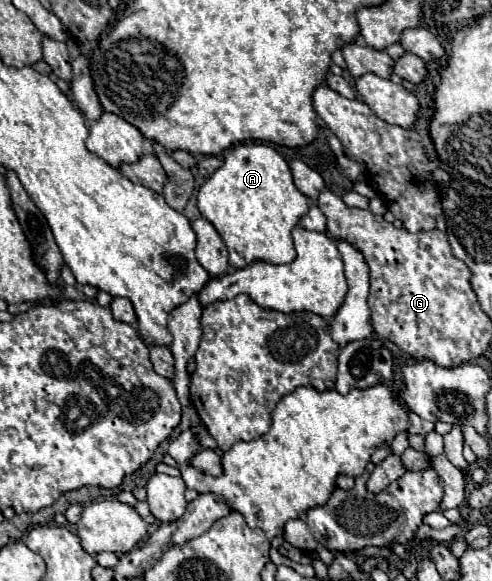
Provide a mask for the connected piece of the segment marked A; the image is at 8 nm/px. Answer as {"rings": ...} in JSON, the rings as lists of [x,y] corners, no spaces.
{"rings":[[[237,144],[227,150],[223,166],[201,186],[197,196],[197,206],[201,214],[217,228],[221,234],[227,250],[229,250],[229,264],[233,268],[247,268],[257,260],[269,264],[289,264],[295,260],[295,248],[291,230],[307,216],[309,198],[303,196],[291,178],[291,170],[283,156],[267,144]]]}

